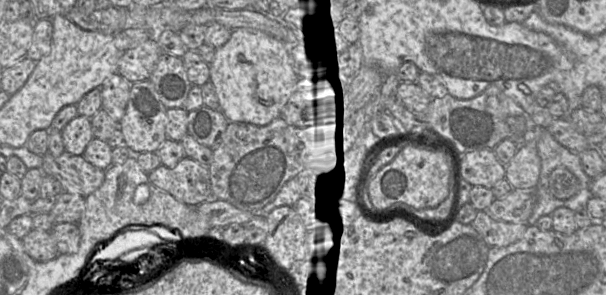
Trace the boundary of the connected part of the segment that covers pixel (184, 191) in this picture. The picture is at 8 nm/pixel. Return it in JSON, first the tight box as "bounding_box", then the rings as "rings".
{"bounding_box":[148,156,212,205],"rings":[[[186,156],[173,168],[161,164],[148,174],[148,178],[178,201],[196,205],[212,197],[208,166]]]}

